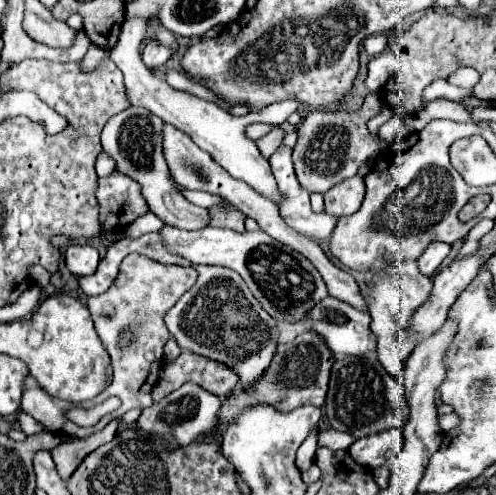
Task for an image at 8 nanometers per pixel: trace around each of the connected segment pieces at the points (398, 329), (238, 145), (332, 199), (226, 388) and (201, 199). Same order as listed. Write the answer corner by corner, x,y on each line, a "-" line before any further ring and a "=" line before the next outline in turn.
402,261
400,265
394,263
390,269
382,275
382,279
374,287
374,299
370,303
370,315
372,315
372,331
378,337
378,359
382,367
400,383
404,383
404,365
406,357
416,347
416,341
410,333
410,317
416,313
418,305
424,305
430,299
432,279
424,277
418,271
416,261
=
144,17
126,19
124,25
122,25
120,39
118,39
116,47
110,51
112,61
124,73
124,85
126,85
126,95
128,95
130,105
144,107
144,109
148,109
152,113
158,113
158,117
162,117
166,123
170,123
176,129
190,135
190,139
194,139
194,143
200,149
210,153
212,159
216,163
220,163
232,177
246,181
260,195
264,195
270,201
278,203
280,193
278,193
270,163
268,163
268,159
264,159
258,153
256,143
246,137
246,127
252,125
252,123
282,123
282,121
286,121
286,117
290,113
294,113
298,109
300,103
288,99
288,101
266,105
264,109
252,111
252,113
248,113
244,117
236,117
236,115
230,115
228,111
220,109
214,103
208,103
208,101
204,101
204,99
200,99
196,95
190,95
186,91
178,91
178,89
170,87
162,77
152,75
152,71
140,59
140,47
142,47
142,41
146,39
148,25
150,25
150,19
144,19
=
358,175
334,185
324,195
326,213
330,213
334,217
356,213
356,209
360,209
362,201
364,201
364,191
366,191
364,179
=
182,351
178,359
162,365
162,373
152,389
154,403
168,397
184,383
196,383
224,401
234,391
238,375
234,375
232,369
226,369
226,365
218,361
210,361
190,351
=
170,175
170,179
174,182
175,187
179,193
181,193
189,202
201,207
211,207
213,205
224,205
224,201
221,197
209,194
204,191
187,190
178,185
173,177

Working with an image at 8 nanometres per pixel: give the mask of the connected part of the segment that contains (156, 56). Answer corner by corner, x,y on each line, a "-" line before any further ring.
150,41
150,43
144,47
144,53
142,53
142,59
144,59
144,63
146,63
150,69
162,67
170,57
172,57
172,51
170,51
168,47
160,45
158,41

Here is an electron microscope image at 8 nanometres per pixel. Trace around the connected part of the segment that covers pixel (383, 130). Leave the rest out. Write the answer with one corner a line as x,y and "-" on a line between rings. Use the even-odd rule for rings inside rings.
394,115
392,119
388,119
388,121
380,127
380,137
382,137
384,141
394,141
396,135
398,135
400,131
404,131
404,129
406,129
406,125
404,125
402,117
400,117
400,115

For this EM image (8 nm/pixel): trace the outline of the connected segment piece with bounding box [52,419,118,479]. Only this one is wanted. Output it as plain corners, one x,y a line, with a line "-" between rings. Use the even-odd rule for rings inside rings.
118,419
110,421
102,431
98,431
98,433
86,437
86,439
80,439
80,441
74,441
74,443
60,443
58,447
54,447
52,449
52,459
58,467
60,477
70,479
70,475
84,461
84,457
88,453
92,453
96,447
112,441
116,433
118,433

